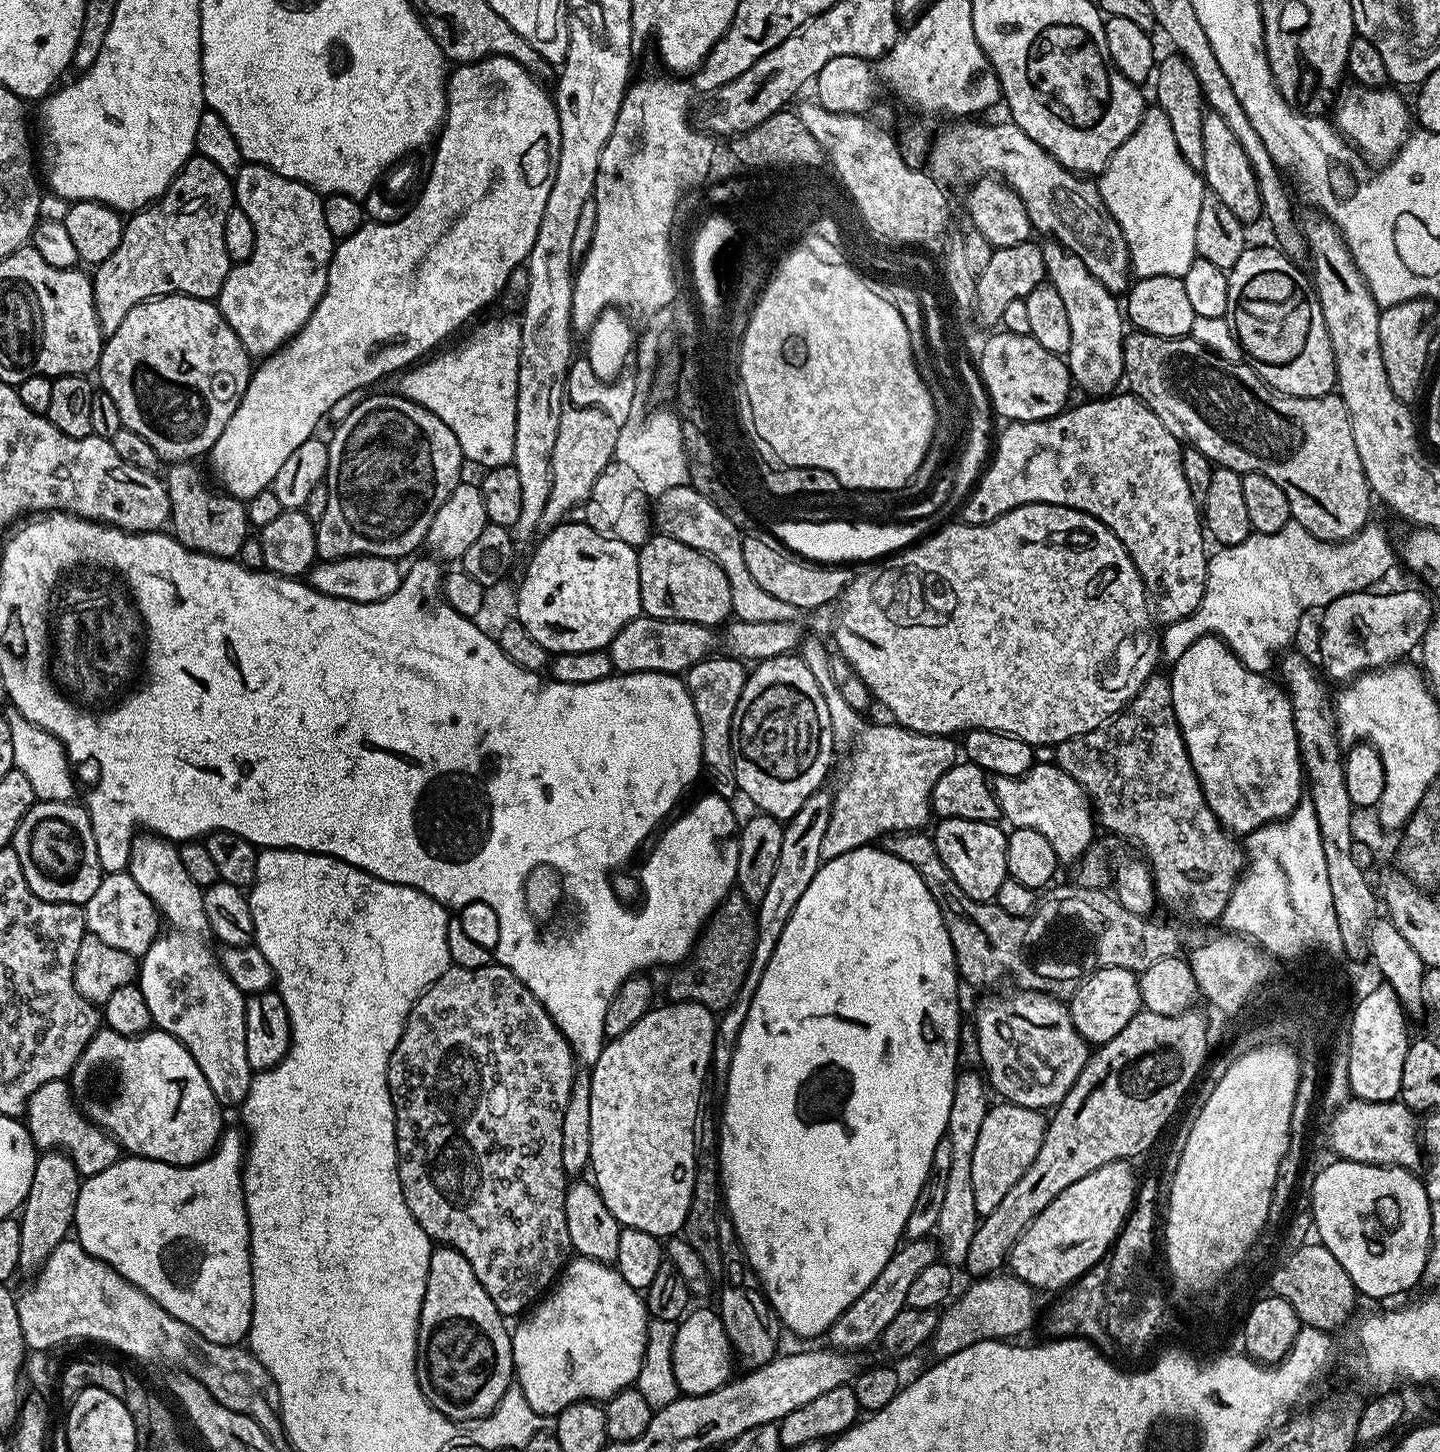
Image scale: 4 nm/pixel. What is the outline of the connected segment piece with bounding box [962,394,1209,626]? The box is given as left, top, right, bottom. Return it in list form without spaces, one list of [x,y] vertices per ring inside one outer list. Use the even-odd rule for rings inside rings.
[[[1113,394],[1107,398],[1089,399],[1087,401],[1089,404],[1080,404],[1077,408],[1075,406],[1069,407],[1052,417],[1051,420],[1035,420],[1029,424],[1009,423],[1008,429],[1001,434],[1000,441],[998,439],[995,441],[994,455],[991,457],[990,463],[983,469],[980,478],[976,480],[970,495],[963,501],[964,516],[962,516],[962,520],[966,524],[989,524],[994,522],[994,518],[998,518],[1023,504],[1057,504],[1058,506],[1073,508],[1088,516],[1093,516],[1096,520],[1101,520],[1120,539],[1122,546],[1130,554],[1130,558],[1144,583],[1144,591],[1148,593],[1155,619],[1159,623],[1161,620],[1161,625],[1167,626],[1194,614],[1194,610],[1198,610],[1198,602],[1202,602],[1202,594],[1206,590],[1209,553],[1204,552],[1206,532],[1202,527],[1202,512],[1190,494],[1190,486],[1186,486],[1186,474],[1182,474],[1181,441],[1177,440],[1174,434],[1170,434],[1170,430],[1166,430],[1166,426],[1162,426],[1158,414],[1154,414],[1154,410],[1150,410],[1147,404],[1142,403],[1138,397],[1131,394],[1120,395]]]

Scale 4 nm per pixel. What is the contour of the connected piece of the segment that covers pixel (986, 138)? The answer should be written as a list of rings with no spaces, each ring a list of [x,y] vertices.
[[[956,122],[953,128],[937,134],[926,156],[931,175],[947,182],[955,178],[956,168],[971,178],[995,174],[1014,189],[1018,198],[1022,198],[1026,214],[1030,214],[1030,222],[1037,233],[1045,232],[1067,252],[1073,252],[1082,266],[1086,266],[1086,270],[1090,270],[1090,274],[1094,274],[1094,278],[1098,278],[1098,282],[1112,293],[1123,293],[1130,284],[1128,243],[1116,220],[1109,214],[1099,187],[1088,181],[1091,179],[1062,167],[1016,124],[972,123],[976,122]]]

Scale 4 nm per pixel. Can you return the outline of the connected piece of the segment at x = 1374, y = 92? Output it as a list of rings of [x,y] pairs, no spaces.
[[[1353,83],[1351,87],[1345,87],[1335,101],[1336,120],[1334,119],[1334,127],[1336,131],[1353,148],[1363,153],[1369,161],[1387,162],[1391,160],[1400,152],[1400,147],[1408,141],[1414,128],[1414,112],[1409,101],[1407,104],[1396,93],[1399,91],[1392,86],[1364,88],[1361,84]]]

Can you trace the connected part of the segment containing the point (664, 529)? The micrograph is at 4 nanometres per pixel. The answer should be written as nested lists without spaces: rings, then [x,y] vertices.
[[[691,485],[664,491],[655,499],[652,510],[653,521],[661,535],[674,538],[692,549],[706,553],[722,566],[730,586],[731,608],[735,619],[746,622],[795,621],[798,610],[788,602],[779,601],[766,590],[762,590],[747,569],[742,553],[743,531],[739,524],[731,522],[709,499],[698,494]]]

